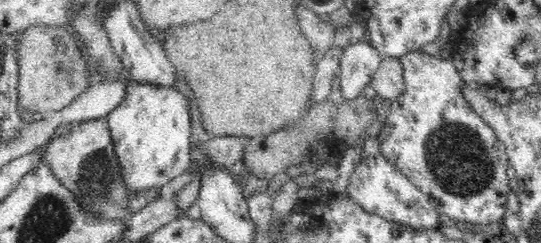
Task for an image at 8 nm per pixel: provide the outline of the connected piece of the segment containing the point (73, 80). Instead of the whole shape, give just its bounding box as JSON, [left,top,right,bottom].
[17,25,92,116]

